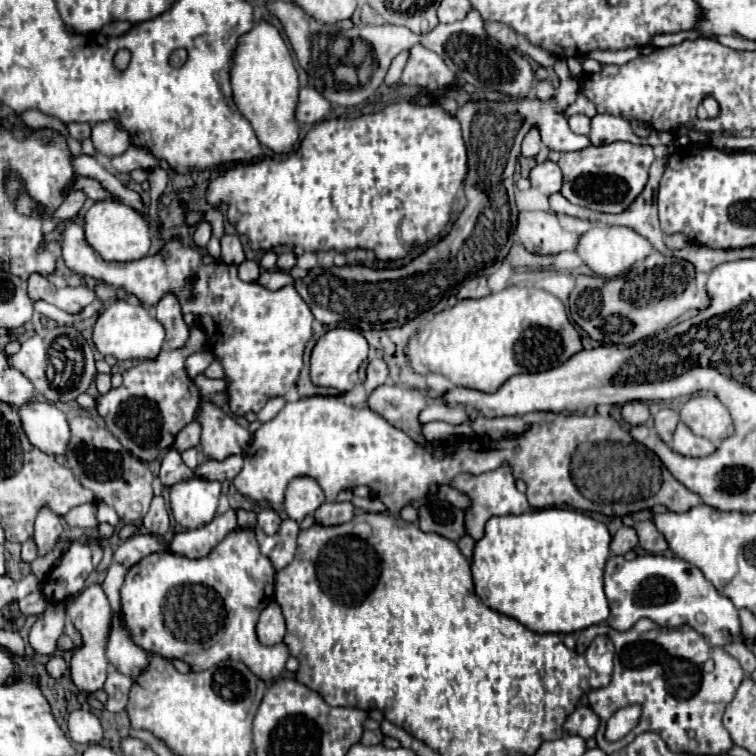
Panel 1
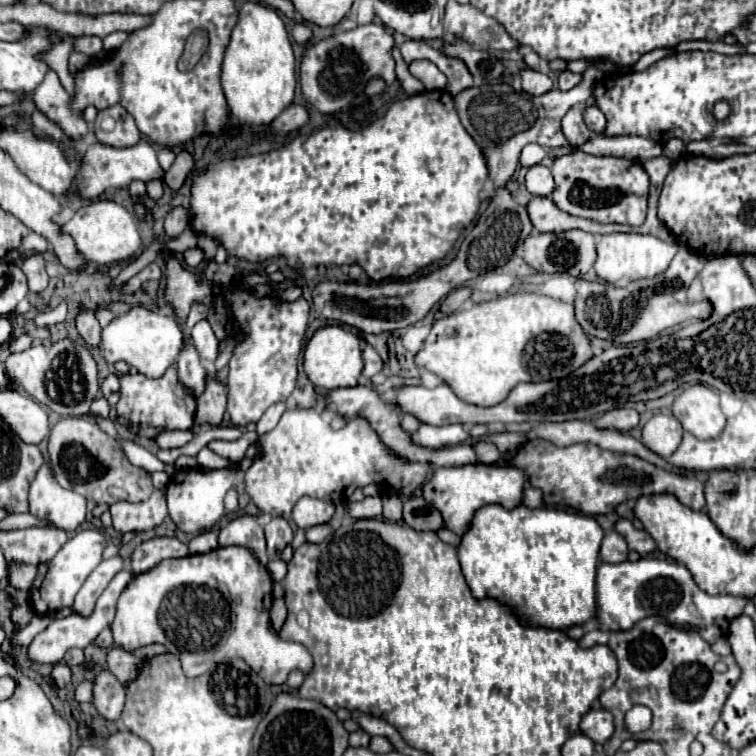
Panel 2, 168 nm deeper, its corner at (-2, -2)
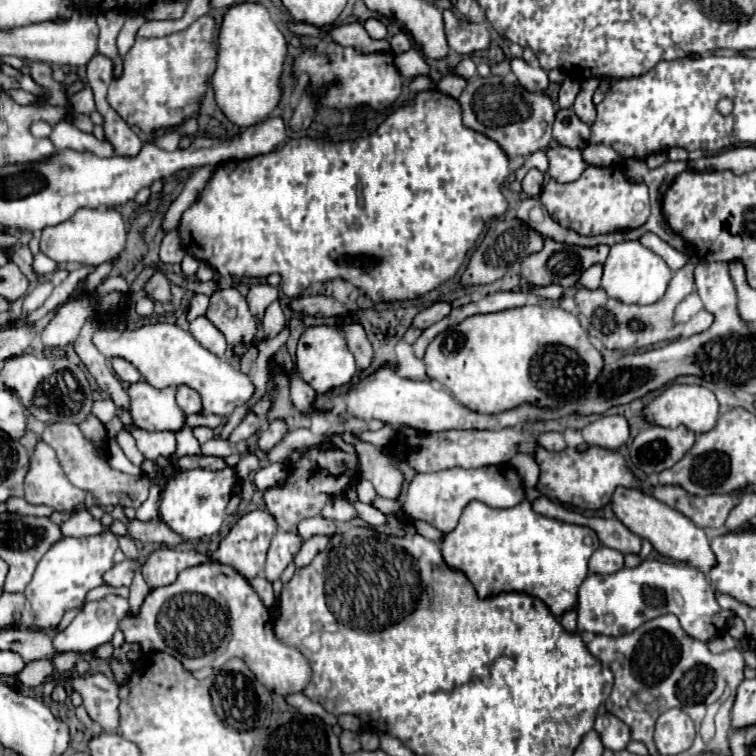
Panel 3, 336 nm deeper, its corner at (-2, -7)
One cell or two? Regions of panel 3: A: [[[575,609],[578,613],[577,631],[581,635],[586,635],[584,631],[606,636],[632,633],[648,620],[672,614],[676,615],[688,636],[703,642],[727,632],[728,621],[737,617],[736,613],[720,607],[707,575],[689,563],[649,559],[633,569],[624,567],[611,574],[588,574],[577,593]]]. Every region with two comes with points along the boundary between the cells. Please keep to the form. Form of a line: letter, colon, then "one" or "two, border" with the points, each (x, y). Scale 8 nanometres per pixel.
A: one

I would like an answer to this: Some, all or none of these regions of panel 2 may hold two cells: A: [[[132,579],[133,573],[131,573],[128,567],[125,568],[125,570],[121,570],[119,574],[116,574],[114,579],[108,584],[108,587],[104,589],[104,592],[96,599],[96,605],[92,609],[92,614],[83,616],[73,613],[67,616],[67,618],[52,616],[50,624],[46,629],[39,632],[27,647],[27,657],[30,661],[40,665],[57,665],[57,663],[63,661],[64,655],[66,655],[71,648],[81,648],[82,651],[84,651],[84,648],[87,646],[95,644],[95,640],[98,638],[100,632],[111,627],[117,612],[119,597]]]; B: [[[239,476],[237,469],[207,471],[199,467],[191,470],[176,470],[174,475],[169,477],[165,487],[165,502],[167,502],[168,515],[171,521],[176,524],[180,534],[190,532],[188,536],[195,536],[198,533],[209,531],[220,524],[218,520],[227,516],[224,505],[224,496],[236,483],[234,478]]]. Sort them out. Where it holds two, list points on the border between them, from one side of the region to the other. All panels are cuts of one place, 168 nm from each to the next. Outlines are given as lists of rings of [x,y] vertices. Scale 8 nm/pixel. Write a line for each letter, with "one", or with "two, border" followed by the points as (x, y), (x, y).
A: one
B: one

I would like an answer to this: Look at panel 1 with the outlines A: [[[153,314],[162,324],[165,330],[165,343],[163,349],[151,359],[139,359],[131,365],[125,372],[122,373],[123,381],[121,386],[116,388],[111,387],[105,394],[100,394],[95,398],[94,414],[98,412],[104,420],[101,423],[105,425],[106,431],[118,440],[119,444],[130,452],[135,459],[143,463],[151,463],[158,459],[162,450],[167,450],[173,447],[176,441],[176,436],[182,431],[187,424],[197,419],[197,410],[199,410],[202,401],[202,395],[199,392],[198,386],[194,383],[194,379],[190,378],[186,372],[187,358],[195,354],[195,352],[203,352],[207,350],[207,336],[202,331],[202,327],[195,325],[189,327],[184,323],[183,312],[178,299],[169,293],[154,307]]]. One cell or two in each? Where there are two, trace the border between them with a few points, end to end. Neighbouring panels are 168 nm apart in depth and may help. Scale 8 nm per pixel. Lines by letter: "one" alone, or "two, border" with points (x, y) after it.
A: two, border (189, 327), (186, 339), (180, 347), (173, 349), (164, 348)

